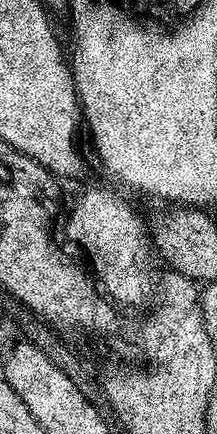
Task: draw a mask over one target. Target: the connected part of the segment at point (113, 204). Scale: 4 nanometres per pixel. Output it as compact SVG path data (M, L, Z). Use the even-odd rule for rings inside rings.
M92 186L72 206L68 214L68 238L77 242L92 261L91 273L99 289L117 307L144 306L148 297L153 297L152 258L150 230L144 222L123 202L112 194ZM100 281L100 282L99 282ZM120 305L120 306L119 306Z

